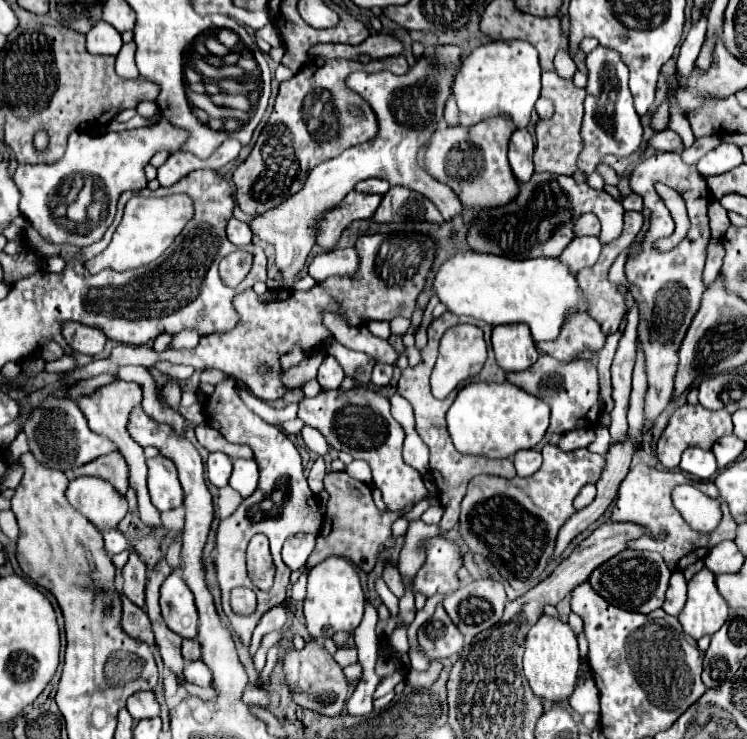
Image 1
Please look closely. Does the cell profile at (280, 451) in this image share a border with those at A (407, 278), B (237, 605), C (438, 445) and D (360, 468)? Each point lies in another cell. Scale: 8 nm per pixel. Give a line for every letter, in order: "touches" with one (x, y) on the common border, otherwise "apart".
A: touches (236, 380)
B: touches (234, 611)
C: apart
D: apart

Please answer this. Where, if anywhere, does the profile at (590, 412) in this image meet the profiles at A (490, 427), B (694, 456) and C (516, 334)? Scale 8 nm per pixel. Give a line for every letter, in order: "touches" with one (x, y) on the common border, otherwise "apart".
A: touches (537, 397)
B: apart
C: touches (525, 369)

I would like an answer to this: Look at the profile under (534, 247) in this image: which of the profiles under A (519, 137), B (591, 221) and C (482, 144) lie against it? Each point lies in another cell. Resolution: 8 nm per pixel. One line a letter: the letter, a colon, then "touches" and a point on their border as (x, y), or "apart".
A: touches (528, 179)
B: touches (585, 214)
C: touches (503, 204)

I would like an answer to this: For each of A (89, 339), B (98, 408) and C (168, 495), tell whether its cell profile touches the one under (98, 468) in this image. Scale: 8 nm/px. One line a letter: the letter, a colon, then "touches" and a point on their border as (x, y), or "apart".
A: apart
B: touches (127, 467)
C: apart

